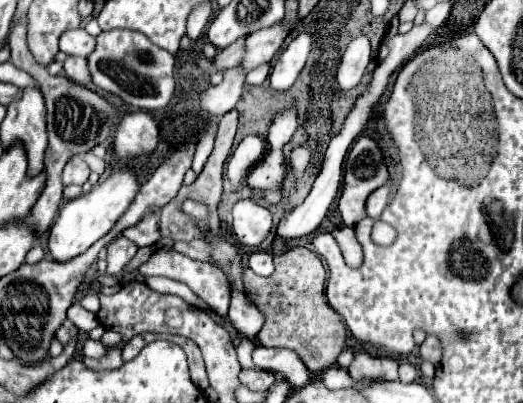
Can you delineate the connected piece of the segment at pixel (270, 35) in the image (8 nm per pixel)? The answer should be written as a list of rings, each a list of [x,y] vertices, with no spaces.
[[[283,19],[271,27],[265,27],[265,29],[251,33],[247,37],[247,55],[245,55],[241,65],[245,65],[245,69],[251,71],[261,63],[271,61],[273,55],[281,49],[289,31],[291,31],[291,27],[287,27],[287,23]]]

